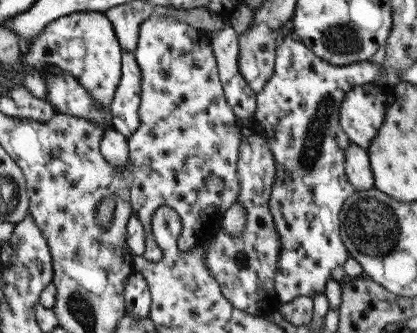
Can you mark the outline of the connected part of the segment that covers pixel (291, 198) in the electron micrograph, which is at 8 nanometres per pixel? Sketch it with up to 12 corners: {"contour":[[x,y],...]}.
{"contour":[[285,37],[252,118],[275,175],[280,303],[323,293],[356,191],[337,110],[382,64]]}

